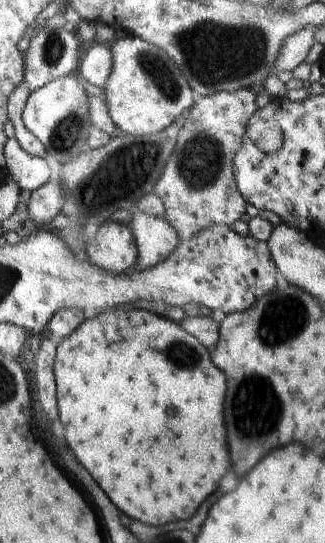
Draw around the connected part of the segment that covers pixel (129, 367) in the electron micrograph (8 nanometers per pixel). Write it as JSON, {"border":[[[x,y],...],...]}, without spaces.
{"border":[[[137,308],[107,309],[97,313],[91,319],[85,318],[78,330],[67,336],[67,339],[63,339],[56,349],[54,378],[57,400],[59,400],[59,418],[65,424],[67,444],[75,452],[77,460],[85,466],[85,470],[93,476],[93,480],[103,488],[109,500],[133,520],[139,520],[143,524],[153,524],[153,526],[163,526],[175,520],[189,520],[197,512],[197,508],[217,490],[221,476],[229,470],[227,434],[225,434],[225,418],[223,418],[227,378],[219,368],[213,365],[210,354],[211,351],[189,335],[179,323],[151,312],[137,310]]]}

